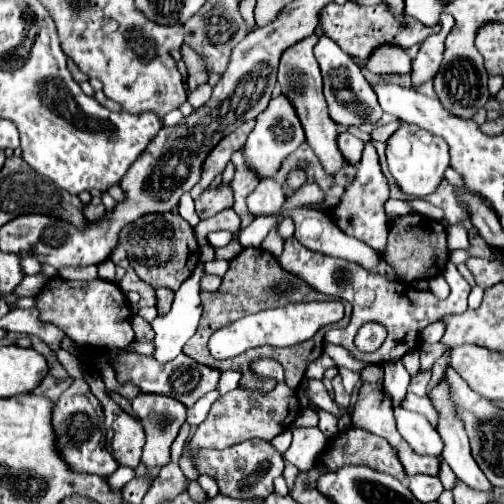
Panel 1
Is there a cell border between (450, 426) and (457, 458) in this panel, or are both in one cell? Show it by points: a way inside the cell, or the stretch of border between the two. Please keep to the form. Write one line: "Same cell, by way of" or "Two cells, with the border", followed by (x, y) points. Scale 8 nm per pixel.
Same cell, by way of (455, 442)

